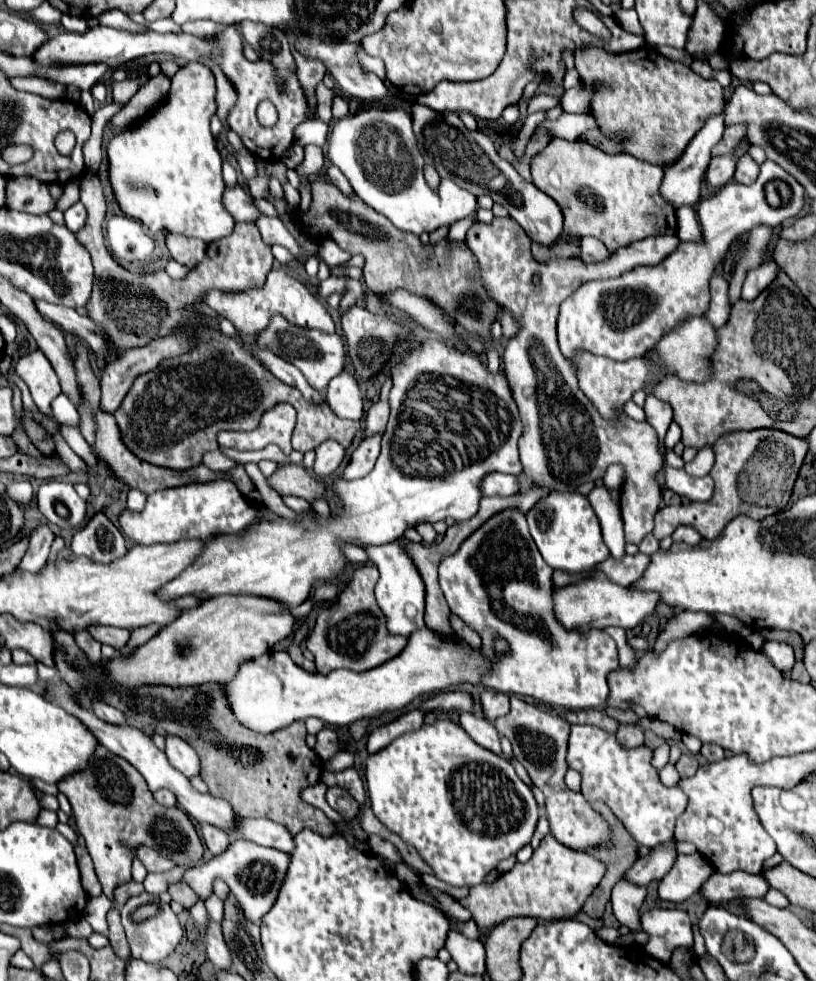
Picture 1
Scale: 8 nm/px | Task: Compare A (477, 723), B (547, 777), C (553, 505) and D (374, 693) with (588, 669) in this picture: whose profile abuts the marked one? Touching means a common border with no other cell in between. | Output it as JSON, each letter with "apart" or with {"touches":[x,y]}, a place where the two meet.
{"A":"apart","B":{"touches":[525,698]},"C":{"touches":[536,544]},"D":{"touches":[488,667]}}

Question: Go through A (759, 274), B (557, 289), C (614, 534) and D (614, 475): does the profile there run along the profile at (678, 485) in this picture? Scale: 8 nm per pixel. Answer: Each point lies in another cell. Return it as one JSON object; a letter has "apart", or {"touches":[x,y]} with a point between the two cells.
{"A":"apart","B":{"touches":[661,457]},"C":"apart","D":"apart"}

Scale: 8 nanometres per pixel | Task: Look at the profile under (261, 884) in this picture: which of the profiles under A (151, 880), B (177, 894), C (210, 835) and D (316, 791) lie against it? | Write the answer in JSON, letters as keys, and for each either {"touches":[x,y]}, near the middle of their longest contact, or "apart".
{"A":{"touches":[186,870]},"B":{"touches":[191,888]},"C":{"touches":[224,850]},"D":"apart"}

